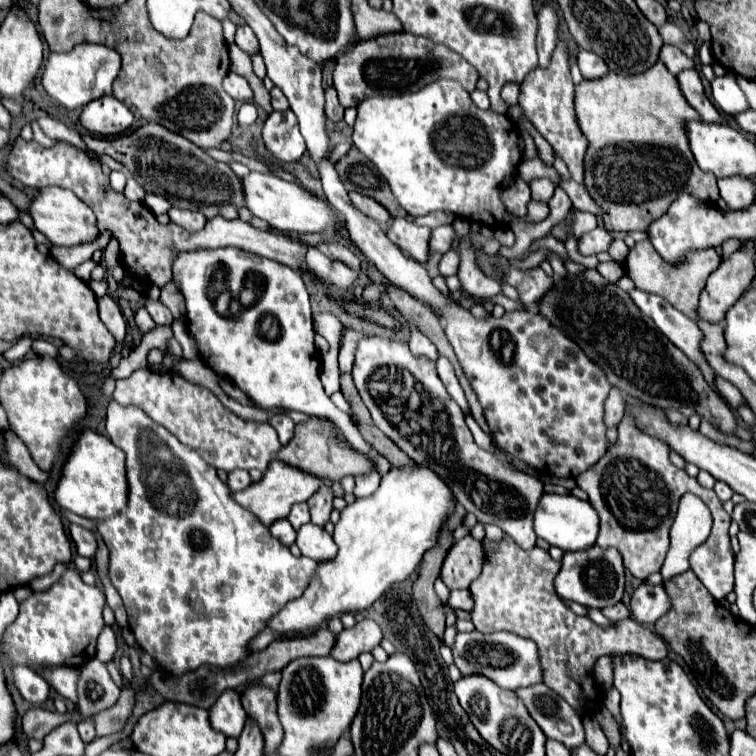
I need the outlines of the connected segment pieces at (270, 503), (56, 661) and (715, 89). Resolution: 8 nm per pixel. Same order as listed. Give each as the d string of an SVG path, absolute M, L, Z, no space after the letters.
M271 460L271 464L269 464L265 476L263 476L259 482L251 484L249 488L245 488L243 492L235 492L233 498L235 498L243 508L251 510L265 526L271 526L275 520L287 518L287 512L291 510L293 504L297 504L297 502L307 502L323 484L325 484L325 486L333 486L331 480L317 478L317 476L307 474L307 472L303 472L303 470L297 470L297 468L293 468L293 466L289 466L289 464L281 462L281 460Z
M67 568L61 576L59 582L55 582L51 588L43 590L43 592L33 592L27 600L23 600L19 604L19 616L15 618L13 624L7 626L3 638L1 638L1 650L5 656L9 656L9 660L13 664L19 666L27 666L33 668L37 672L41 672L41 668L49 666L67 666L67 668L81 668L83 664L87 664L87 660L95 658L95 646L97 646L97 638L103 630L103 612L105 608L105 594L99 586L87 586L81 576L79 570L75 568Z
M731 72L727 76L711 80L711 94L713 94L715 104L727 114L745 112L749 108L747 98L737 84L737 76Z

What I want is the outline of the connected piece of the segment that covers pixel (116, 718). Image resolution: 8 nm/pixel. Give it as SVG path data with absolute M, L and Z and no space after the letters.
M129 688L129 690L121 692L121 698L117 700L117 704L113 708L107 708L107 710L91 716L97 736L107 736L107 734L119 732L125 726L125 722L129 720L129 716L133 714L133 706L135 706L135 692L133 692L133 688Z

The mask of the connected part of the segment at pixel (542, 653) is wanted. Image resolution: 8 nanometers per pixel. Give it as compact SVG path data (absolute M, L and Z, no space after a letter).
M503 536L503 540L497 544L497 550L485 550L483 556L483 570L481 576L469 586L469 592L473 596L473 610L471 610L471 622L479 632L495 632L495 630L509 630L523 638L531 638L539 648L539 662L543 668L543 684L547 684L551 690L555 690L561 698L565 698L579 716L583 716L589 708L597 708L601 702L601 696L597 694L597 684L593 678L593 666L595 662L605 654L621 654L621 652L639 652L643 658L651 660L663 660L667 658L667 646L653 630L637 624L633 618L621 620L615 628L601 628L595 622L591 622L587 616L577 616L559 596L555 596L553 590L553 578L557 576L561 564L549 556L549 552L541 548L523 550L511 540L511 536Z

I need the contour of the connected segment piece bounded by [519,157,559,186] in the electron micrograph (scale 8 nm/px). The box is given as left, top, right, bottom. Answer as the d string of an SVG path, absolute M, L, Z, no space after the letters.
M539 157L521 161L519 164L519 175L527 183L535 178L547 177L551 179L556 186L559 186L559 175L556 169L553 166L544 164Z

